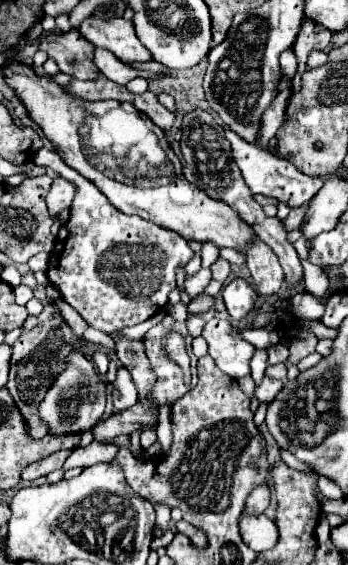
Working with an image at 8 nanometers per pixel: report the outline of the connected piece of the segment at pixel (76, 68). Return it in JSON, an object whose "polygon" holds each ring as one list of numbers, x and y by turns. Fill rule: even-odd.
{"polygon":[[70,30,68,34,50,34,40,42,40,50,48,52,48,56,58,64,58,68,78,80,94,80,100,70,94,64,94,46,78,34,78,30]]}

